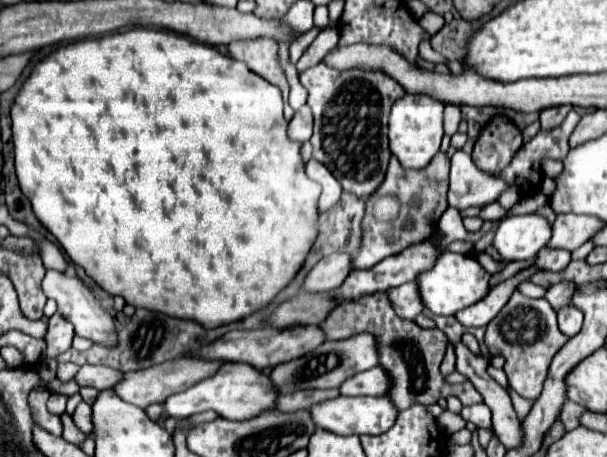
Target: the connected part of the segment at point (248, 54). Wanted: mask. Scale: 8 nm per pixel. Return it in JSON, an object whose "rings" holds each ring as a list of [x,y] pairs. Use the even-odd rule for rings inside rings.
{"rings":[[[251,40],[251,42],[235,42],[233,46],[229,46],[229,52],[235,60],[245,62],[255,74],[281,88],[285,100],[285,118],[291,120],[293,110],[287,104],[289,84],[285,78],[285,70],[279,64],[279,46],[271,40]]]}

